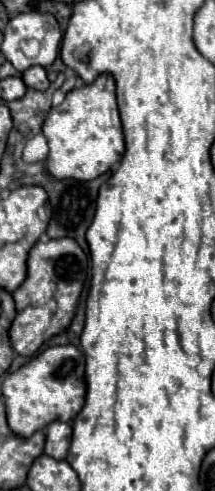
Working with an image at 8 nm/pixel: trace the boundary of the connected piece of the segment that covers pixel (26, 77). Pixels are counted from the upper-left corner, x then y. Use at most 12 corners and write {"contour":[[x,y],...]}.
{"contour":[[31,67],[23,73],[23,83],[31,89],[49,87],[43,67]]}

